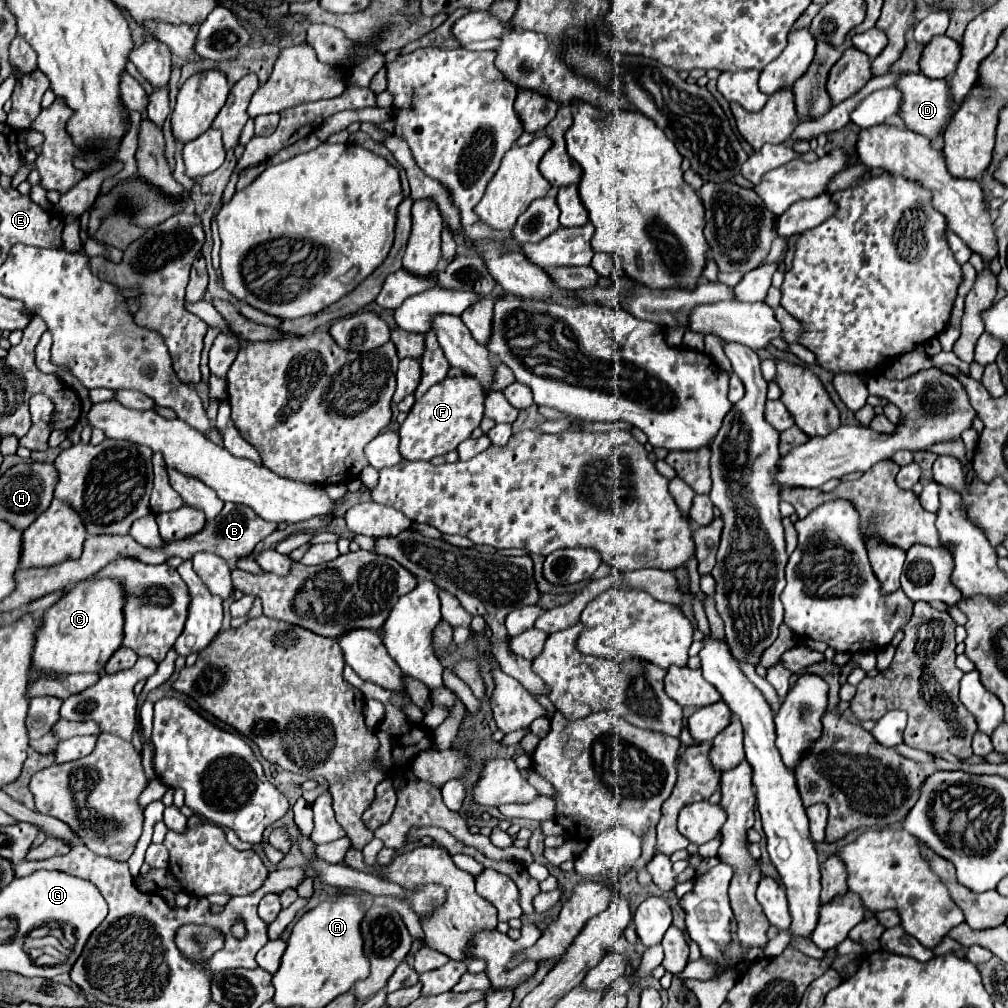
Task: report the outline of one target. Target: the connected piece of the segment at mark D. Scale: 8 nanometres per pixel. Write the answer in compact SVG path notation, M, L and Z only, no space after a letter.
M902 74L894 82L894 86L902 94L898 116L902 118L904 126L916 134L922 134L930 140L936 140L942 136L946 124L950 122L950 102L948 102L948 86L946 80L930 80L924 74Z

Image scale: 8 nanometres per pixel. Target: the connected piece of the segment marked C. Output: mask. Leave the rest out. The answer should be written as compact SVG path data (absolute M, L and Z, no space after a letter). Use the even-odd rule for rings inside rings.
M90 578L64 590L62 598L44 610L36 632L32 666L46 674L100 672L122 644L124 588L114 578Z

